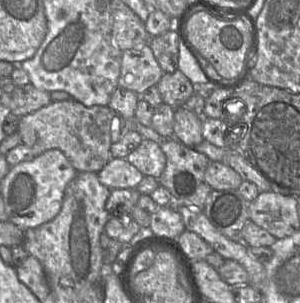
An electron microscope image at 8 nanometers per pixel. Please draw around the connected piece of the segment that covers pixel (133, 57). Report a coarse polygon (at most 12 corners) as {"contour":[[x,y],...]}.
{"contour":[[149,44],[122,51],[120,87],[140,95],[163,74]]}

